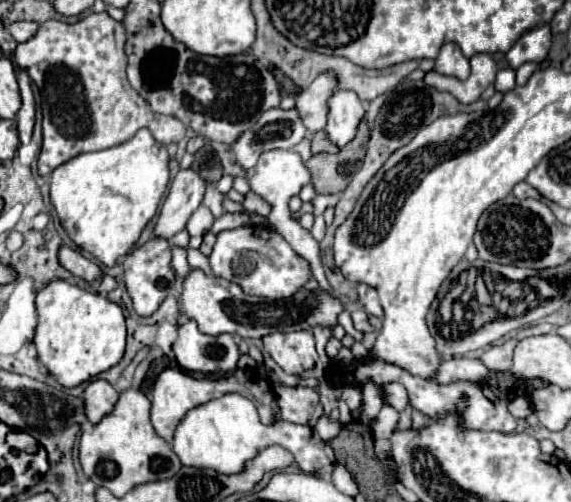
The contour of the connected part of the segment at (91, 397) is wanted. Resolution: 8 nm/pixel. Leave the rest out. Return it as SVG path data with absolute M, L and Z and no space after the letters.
M94 380L84 390L84 402L86 402L86 416L92 424L98 424L104 416L108 416L114 410L114 404L118 400L118 392L114 386L106 380Z

